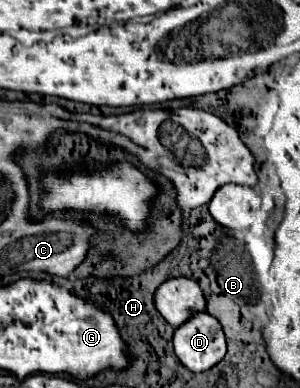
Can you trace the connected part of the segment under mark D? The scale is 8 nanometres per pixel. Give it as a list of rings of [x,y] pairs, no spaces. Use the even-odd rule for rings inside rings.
[[[196,314],[174,332],[174,354],[190,372],[206,372],[226,354],[220,322],[206,314]]]

